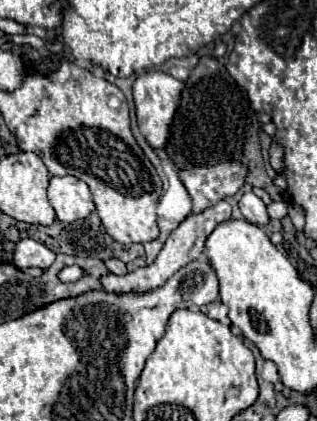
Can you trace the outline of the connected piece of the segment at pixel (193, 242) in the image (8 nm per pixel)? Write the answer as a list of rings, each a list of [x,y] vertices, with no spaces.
[[[222,200],[210,208],[206,208],[204,212],[200,214],[190,214],[172,234],[170,238],[166,240],[162,252],[158,254],[158,258],[154,260],[154,264],[146,266],[146,268],[138,268],[136,272],[128,272],[126,276],[116,276],[116,274],[108,274],[108,276],[102,276],[102,284],[104,284],[104,290],[110,290],[110,292],[116,292],[116,294],[128,294],[128,292],[136,292],[136,294],[144,294],[144,292],[150,292],[150,290],[156,290],[160,286],[164,286],[164,282],[174,274],[178,272],[182,266],[190,264],[194,258],[200,258],[202,252],[204,252],[204,244],[206,244],[206,238],[212,234],[212,230],[220,224],[220,222],[226,222],[230,218],[230,212],[232,212],[232,206]]]

